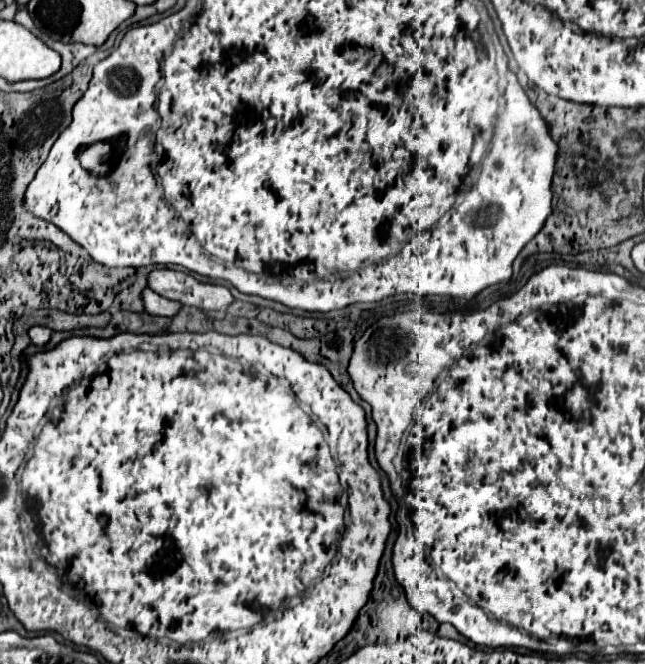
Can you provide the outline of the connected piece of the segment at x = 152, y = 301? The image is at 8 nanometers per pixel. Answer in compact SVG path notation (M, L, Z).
M151 289L143 291L143 303L149 315L159 315L159 317L175 317L183 309L179 301L169 301Z

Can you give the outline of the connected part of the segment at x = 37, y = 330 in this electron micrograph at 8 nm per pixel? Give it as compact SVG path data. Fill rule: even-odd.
M31 327L29 329L29 337L31 337L31 341L35 343L35 345L39 345L39 347L43 347L43 345L47 345L47 341L51 339L51 329L47 329L47 327Z

